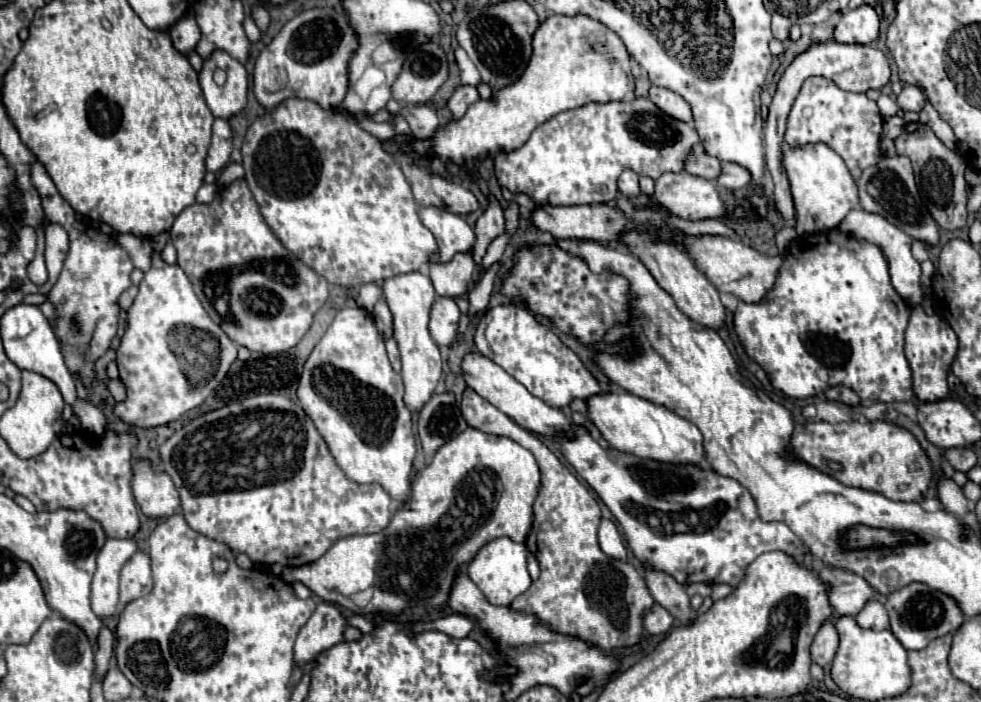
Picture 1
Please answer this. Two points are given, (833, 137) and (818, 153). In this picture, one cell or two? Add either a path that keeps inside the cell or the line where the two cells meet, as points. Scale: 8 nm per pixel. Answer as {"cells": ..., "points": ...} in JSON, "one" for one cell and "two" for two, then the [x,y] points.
{"cells":"two","points":[[785,145],[797,147],[805,144],[825,143],[842,157],[852,177],[857,180]]}

